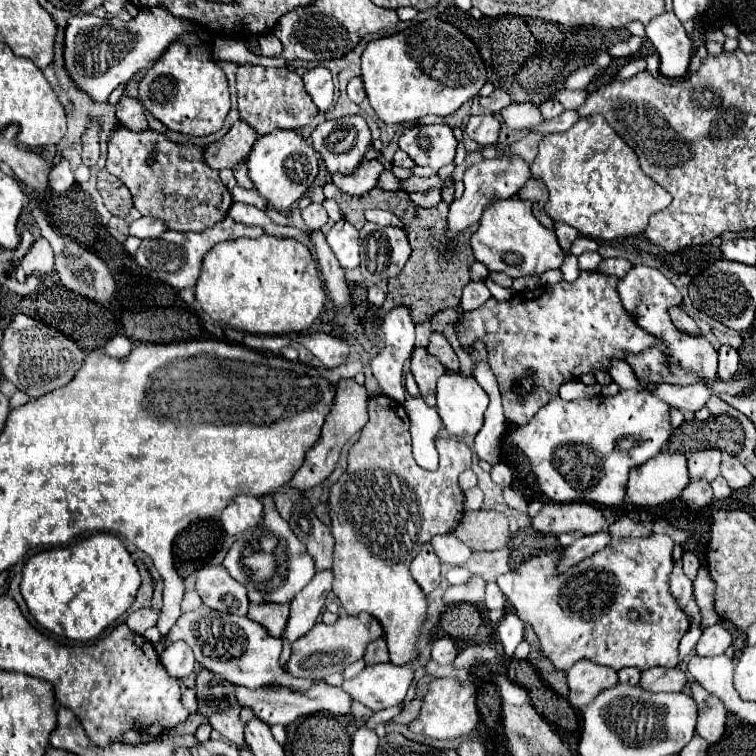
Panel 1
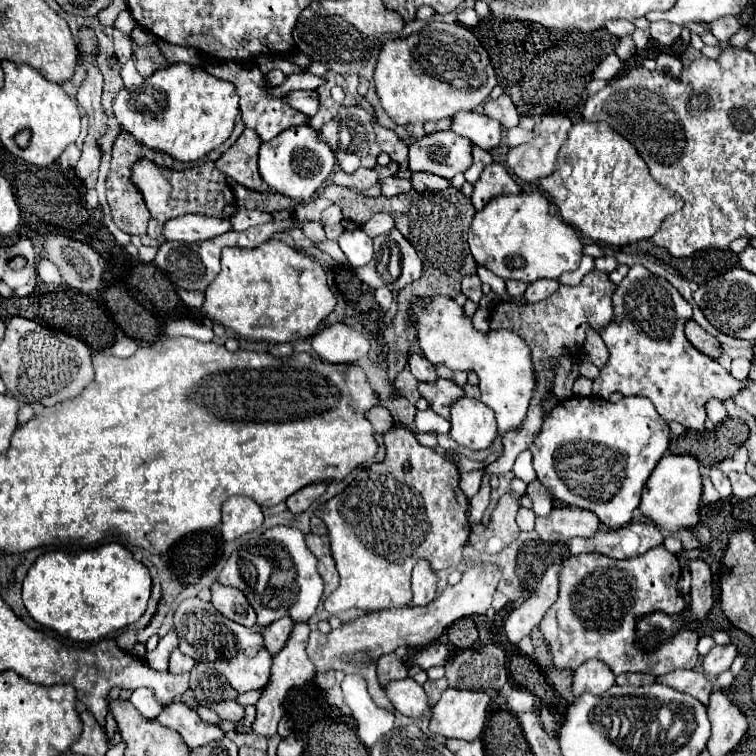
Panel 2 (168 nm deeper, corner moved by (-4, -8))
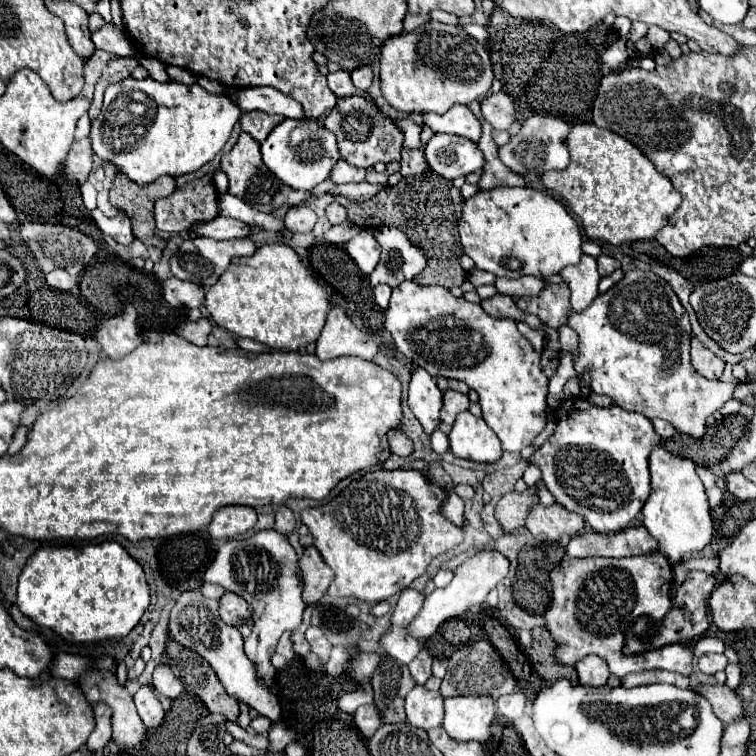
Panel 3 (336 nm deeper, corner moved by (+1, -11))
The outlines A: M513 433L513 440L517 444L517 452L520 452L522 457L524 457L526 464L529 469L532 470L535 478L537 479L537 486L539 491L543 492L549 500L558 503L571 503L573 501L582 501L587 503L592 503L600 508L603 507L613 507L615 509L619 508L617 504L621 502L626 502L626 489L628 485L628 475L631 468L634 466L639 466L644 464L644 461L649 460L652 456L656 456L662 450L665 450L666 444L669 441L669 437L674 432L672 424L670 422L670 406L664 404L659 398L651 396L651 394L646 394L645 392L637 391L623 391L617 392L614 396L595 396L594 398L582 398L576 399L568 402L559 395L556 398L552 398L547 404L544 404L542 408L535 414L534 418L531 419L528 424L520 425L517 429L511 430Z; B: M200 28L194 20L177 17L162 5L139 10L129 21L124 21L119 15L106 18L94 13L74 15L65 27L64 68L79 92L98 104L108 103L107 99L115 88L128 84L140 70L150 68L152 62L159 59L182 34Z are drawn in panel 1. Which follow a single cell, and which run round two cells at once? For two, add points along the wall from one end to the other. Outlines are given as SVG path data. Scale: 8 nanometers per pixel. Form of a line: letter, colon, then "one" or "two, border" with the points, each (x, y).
A: one
B: one

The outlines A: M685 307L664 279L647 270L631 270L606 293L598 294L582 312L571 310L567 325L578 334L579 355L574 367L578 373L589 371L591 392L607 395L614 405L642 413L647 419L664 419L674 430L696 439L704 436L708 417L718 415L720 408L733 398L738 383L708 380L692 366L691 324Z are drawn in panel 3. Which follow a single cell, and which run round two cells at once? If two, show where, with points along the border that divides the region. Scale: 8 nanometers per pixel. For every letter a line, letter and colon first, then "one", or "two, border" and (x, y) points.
A: one

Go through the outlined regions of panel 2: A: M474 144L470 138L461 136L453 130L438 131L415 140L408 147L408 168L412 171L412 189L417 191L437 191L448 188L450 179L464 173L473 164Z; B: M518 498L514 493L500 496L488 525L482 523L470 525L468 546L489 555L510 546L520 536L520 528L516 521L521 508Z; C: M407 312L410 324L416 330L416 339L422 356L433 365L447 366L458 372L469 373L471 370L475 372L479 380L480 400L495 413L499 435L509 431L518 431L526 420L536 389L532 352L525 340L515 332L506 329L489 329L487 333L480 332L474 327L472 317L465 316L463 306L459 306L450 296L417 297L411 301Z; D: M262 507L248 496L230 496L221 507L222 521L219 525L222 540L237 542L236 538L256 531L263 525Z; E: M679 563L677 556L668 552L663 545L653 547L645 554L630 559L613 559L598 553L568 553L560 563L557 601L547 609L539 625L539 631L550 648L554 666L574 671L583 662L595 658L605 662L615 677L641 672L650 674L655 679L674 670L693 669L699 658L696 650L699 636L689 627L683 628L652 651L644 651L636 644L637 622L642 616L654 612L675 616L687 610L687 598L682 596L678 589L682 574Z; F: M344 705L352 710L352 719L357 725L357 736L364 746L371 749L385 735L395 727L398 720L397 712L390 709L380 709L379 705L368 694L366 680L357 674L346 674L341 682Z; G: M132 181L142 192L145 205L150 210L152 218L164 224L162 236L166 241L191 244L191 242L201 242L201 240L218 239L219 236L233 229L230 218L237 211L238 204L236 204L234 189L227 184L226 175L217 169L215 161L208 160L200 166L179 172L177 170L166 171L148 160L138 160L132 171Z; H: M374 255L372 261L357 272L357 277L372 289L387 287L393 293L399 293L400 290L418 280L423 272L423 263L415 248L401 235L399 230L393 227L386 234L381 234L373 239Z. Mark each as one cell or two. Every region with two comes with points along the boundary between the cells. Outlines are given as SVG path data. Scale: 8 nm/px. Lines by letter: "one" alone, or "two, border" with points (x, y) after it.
A: two, border (412, 171), (430, 171), (449, 179)
B: one
C: one
D: one
E: one
F: one
G: two, border (229, 218), (221, 218), (204, 213), (187, 213), (173, 217), (163, 223)
H: one

